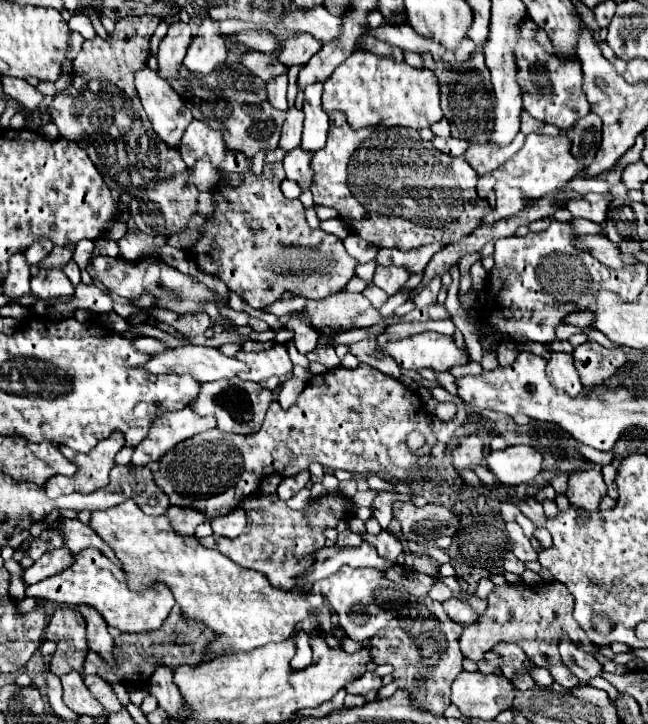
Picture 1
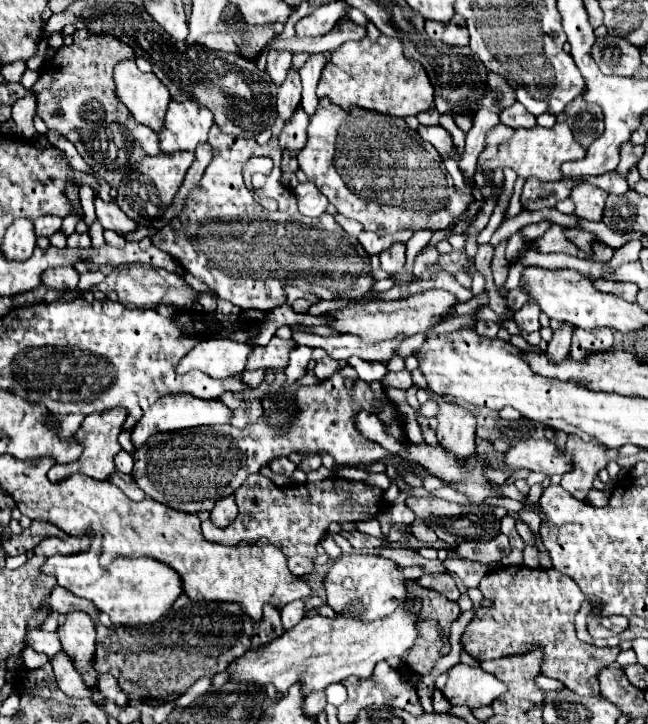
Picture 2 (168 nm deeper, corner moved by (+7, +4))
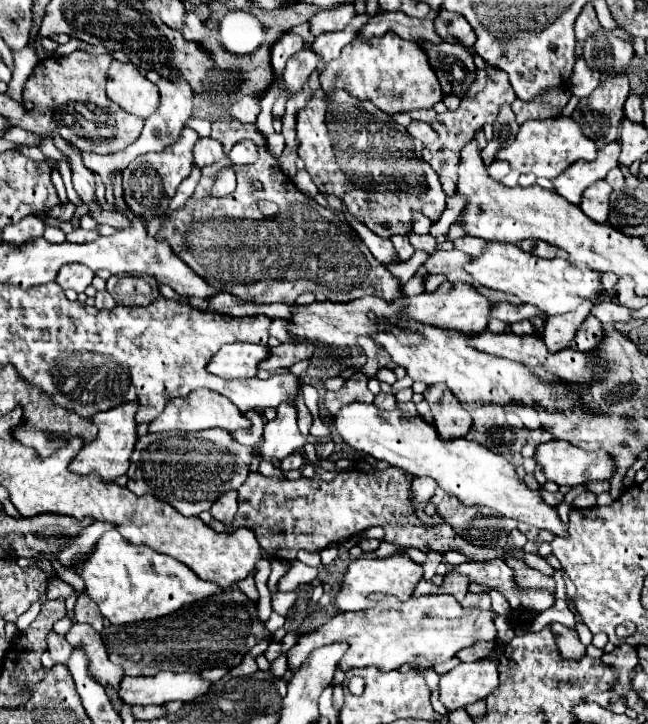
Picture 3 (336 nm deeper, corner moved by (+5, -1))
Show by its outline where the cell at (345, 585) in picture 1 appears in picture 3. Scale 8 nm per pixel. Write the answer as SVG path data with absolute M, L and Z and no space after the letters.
M393 555L387 559L371 559L371 557L353 559L349 563L347 571L343 573L341 589L335 595L335 607L339 611L359 611L359 609L371 607L371 603L367 599L369 593L393 595L399 601L407 601L413 595L413 589L421 577L423 577L423 567L403 555Z

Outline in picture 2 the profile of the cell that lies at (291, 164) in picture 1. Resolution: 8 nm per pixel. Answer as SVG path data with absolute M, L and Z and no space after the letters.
M299 104L279 134L279 146L283 150L283 160L281 160L283 172L297 172L297 168L299 168L297 152L305 146L307 122L309 122L309 116L305 114L305 110Z

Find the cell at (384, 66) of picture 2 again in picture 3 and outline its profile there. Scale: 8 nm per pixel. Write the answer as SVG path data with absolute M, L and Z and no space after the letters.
M387 33L385 37L371 41L351 41L343 47L343 53L335 61L335 69L325 69L319 79L325 93L343 89L357 101L369 101L387 115L409 113L413 109L431 109L443 99L437 75L427 63L423 49L395 33Z

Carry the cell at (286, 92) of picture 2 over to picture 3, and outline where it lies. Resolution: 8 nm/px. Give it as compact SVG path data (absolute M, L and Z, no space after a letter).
M309 47L301 49L287 61L287 69L281 75L287 99L291 99L291 93L299 93L299 89L303 89L307 77L317 69L317 65L319 57Z

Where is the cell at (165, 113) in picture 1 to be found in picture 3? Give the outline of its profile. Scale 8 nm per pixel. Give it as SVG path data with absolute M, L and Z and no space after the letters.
M113 61L109 69L107 93L113 103L137 117L151 117L159 107L159 89L135 65Z

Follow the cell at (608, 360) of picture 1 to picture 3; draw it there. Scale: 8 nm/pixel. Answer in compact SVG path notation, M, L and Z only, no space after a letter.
M589 315L579 327L575 339L571 341L571 347L579 351L591 351L597 349L601 343L603 343L603 323L595 315Z

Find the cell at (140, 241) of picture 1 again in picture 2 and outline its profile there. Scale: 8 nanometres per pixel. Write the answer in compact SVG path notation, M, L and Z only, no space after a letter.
M95 196L95 214L103 228L109 228L117 234L131 232L137 228L137 224L125 216L125 212L115 202L105 202L99 196Z

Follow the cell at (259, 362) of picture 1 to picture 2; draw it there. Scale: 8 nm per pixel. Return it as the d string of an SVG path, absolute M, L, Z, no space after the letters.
M273 336L267 346L257 346L249 354L247 370L257 370L257 368L271 368L279 370L289 364L289 352L297 348L297 342L293 340L281 340L279 336Z

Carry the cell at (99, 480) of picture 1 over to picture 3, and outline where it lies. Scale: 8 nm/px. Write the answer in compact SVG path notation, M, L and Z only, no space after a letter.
M123 403L115 409L97 413L93 417L93 423L97 425L99 433L95 437L95 441L91 441L87 447L83 447L77 457L71 461L69 469L77 475L89 475L89 473L97 473L101 477L101 481L115 481L117 477L125 475L129 469L129 459L137 441L137 433L135 433L135 411L137 411L137 403Z

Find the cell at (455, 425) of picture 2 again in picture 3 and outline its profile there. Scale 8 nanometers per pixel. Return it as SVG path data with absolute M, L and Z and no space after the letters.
M445 385L429 387L425 399L431 405L435 429L443 441L451 441L451 437L465 437L469 433L473 421Z

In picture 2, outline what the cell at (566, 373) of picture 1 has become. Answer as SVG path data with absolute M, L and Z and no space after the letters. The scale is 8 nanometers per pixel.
M563 324L561 328L557 328L553 332L553 338L549 340L549 348L547 348L547 356L549 356L551 362L565 360L565 356L569 354L571 334L573 334L573 326L571 324Z

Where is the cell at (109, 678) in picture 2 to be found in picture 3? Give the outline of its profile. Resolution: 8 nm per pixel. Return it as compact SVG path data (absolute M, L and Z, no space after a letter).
M159 671L155 677L123 677L119 699L127 705L163 705L167 701L193 701L207 693L211 683L195 673Z

